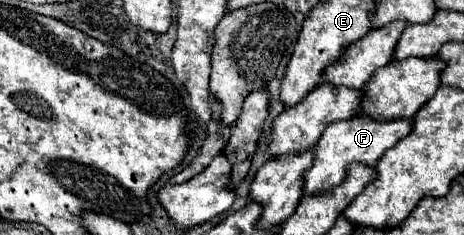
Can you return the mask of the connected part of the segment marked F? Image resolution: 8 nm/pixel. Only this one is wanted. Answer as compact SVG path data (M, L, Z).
M354 116L352 120L342 120L342 122L332 122L324 134L320 136L316 144L316 158L310 170L304 174L304 194L318 194L324 190L330 190L332 186L338 186L346 178L346 168L350 162L362 162L366 166L376 166L380 156L392 148L400 138L408 136L412 130L412 120L388 120L388 122L378 122L376 118L364 118L364 116Z

